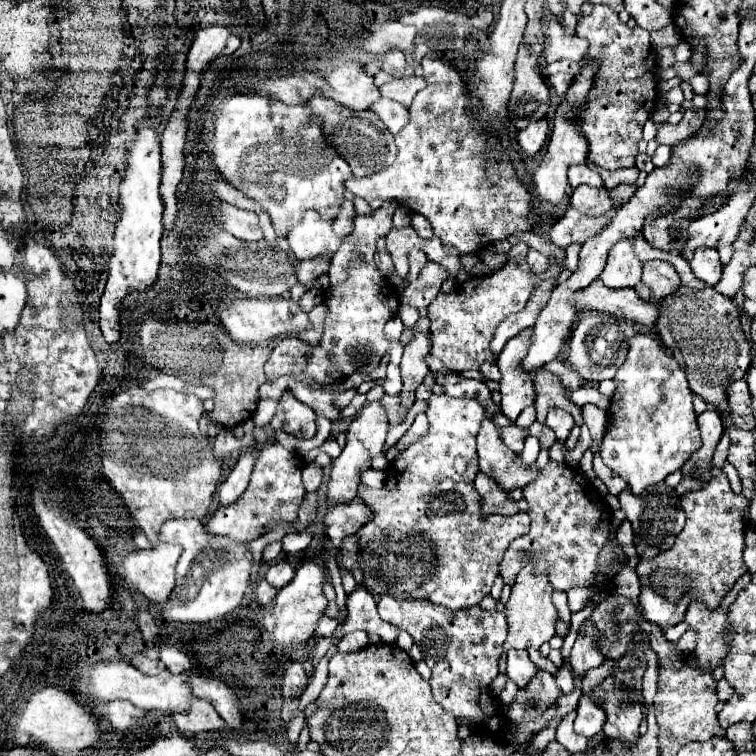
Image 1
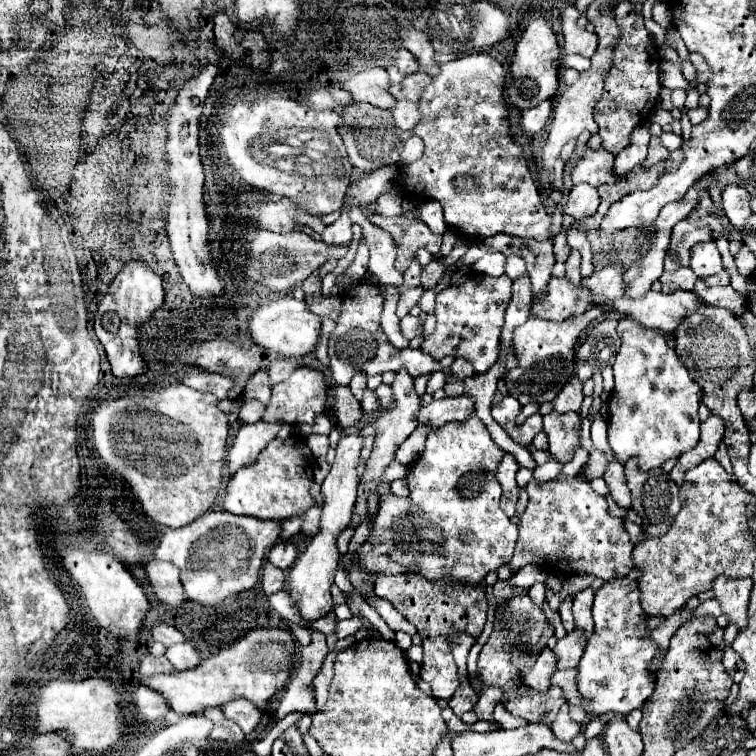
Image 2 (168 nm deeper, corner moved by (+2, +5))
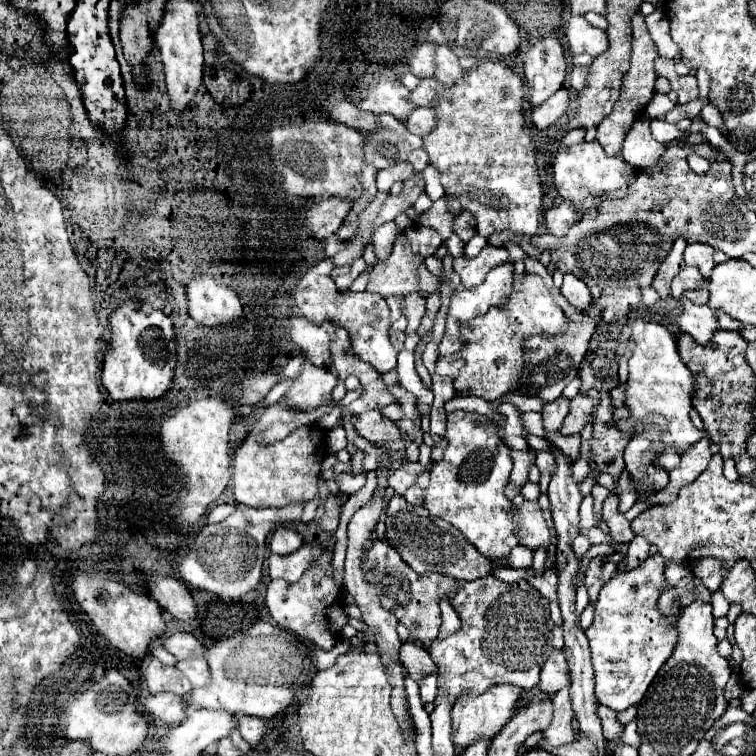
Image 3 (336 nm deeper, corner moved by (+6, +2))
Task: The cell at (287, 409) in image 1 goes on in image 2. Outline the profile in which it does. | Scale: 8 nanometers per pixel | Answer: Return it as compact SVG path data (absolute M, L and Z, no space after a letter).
M300 366L290 374L290 378L274 386L272 400L268 402L262 420L270 420L270 422L274 420L274 422L284 422L292 426L298 426L302 422L314 424L314 418L326 410L326 400L328 400L328 384L324 374L310 366Z

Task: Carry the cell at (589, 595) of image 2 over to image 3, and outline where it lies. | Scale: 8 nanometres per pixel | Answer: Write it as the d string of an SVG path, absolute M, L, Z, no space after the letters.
M596 557L596 559L592 559L592 563L590 563L588 571L586 571L586 579L584 579L584 585L586 585L586 589L588 589L588 597L590 597L590 605L596 603L598 591L600 591L600 587L604 585L604 581L600 579L600 571L602 571L600 557Z

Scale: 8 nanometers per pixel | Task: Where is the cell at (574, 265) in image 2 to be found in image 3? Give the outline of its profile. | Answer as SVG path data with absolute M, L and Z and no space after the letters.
M572 273L570 275L564 275L564 283L562 283L562 287L560 287L560 293L566 297L566 301L570 303L570 305L574 305L576 309L580 309L580 305L590 305L590 301L592 301L592 295L590 295L590 291L588 291L588 287L586 287L586 283L584 281L580 281L578 277L574 277Z

